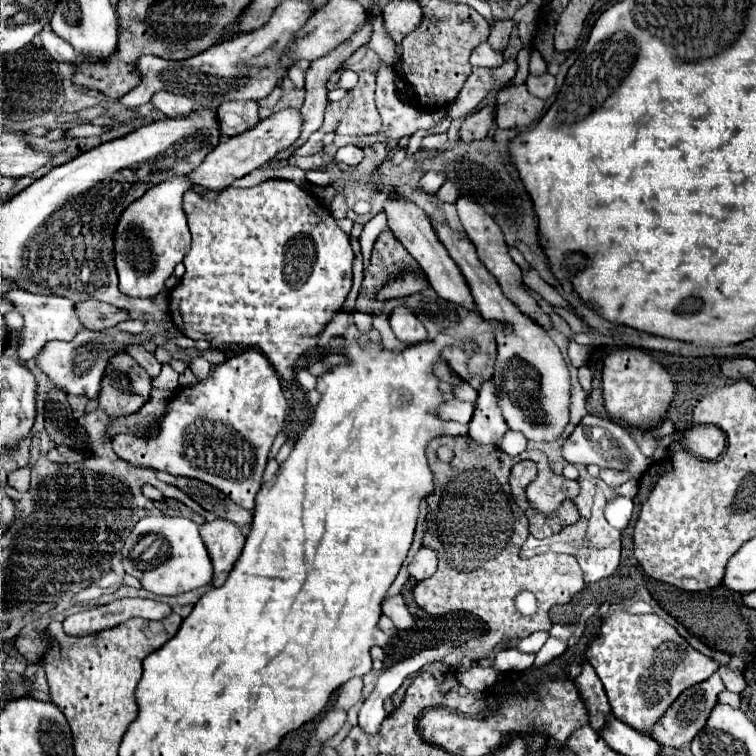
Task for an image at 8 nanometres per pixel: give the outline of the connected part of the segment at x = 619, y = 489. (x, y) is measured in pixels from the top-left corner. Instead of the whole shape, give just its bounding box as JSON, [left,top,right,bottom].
[612,480,638,498]

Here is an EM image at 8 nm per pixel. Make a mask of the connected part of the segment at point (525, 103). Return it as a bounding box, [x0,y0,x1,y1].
[496,84,544,128]

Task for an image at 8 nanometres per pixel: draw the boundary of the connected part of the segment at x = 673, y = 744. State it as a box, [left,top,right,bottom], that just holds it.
[652,672,724,748]

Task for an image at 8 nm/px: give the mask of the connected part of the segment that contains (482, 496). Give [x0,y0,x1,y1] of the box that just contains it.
[414,436,584,638]

